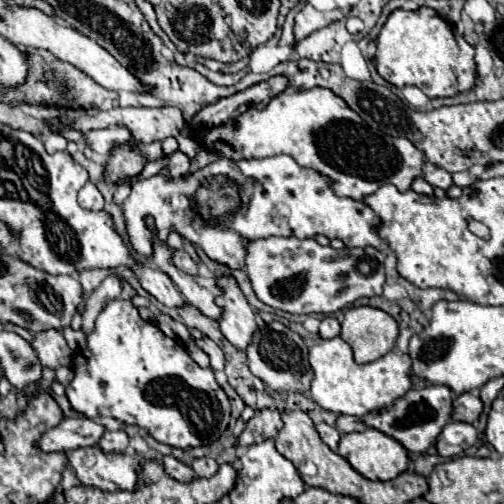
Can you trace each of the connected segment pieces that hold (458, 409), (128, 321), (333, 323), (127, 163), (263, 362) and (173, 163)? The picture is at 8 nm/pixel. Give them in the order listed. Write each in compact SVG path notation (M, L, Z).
M466 392L466 394L454 398L452 420L474 424L480 418L480 414L482 414L482 402L480 402L478 396L472 396L472 394Z
M112 300L110 304L106 304L106 308L100 312L98 320L96 320L96 328L88 334L88 354L78 354L74 358L74 380L68 384L66 388L66 396L72 404L72 408L80 414L84 414L86 418L96 418L96 416L112 416L124 424L136 424L144 430L148 430L158 442L162 444L170 444L170 446L178 446L178 448L188 448L188 446L202 446L202 444L210 444L214 440L220 438L220 434L226 430L228 422L230 422L230 400L228 396L224 394L224 390L218 386L218 382L214 380L214 372L212 368L200 368L192 358L190 354L186 352L186 348L182 346L180 340L176 338L168 338L156 324L152 322L146 322L140 318L138 310L132 306L130 300Z
M324 318L320 324L320 338L336 338L340 336L340 324L336 318Z
M112 148L110 158L106 162L106 172L112 182L120 182L124 178L136 176L144 164L146 164L146 160L136 150Z
M280 322L264 324L254 332L252 342L246 348L246 360L248 360L248 368L252 370L252 374L256 374L276 392L284 392L284 390L308 392L310 388L312 372L308 364L308 348L294 330L290 330L288 326Z
M176 150L174 154L170 154L168 164L170 164L170 174L172 174L174 178L182 178L184 174L188 174L190 160L188 160L188 156L186 156L186 154L182 154L180 150Z

